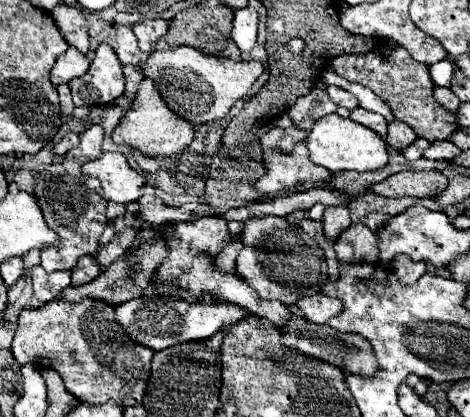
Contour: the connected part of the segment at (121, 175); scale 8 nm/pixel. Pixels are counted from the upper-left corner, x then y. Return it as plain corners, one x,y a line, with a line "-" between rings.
106,152
98,160
92,160
84,164
84,174
94,176
102,182
104,198
120,204
132,204
138,202
142,196
142,186
146,184
146,178
132,170
120,152

